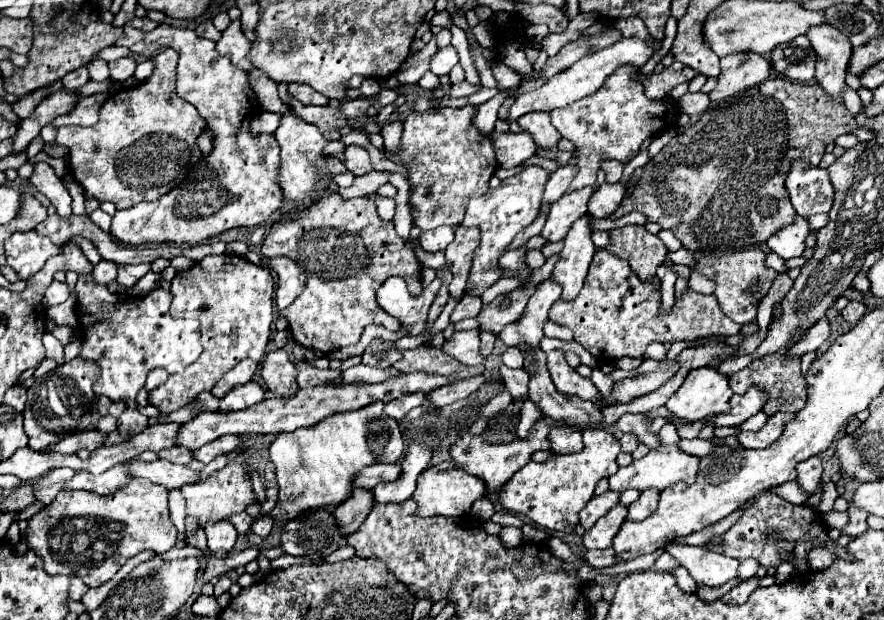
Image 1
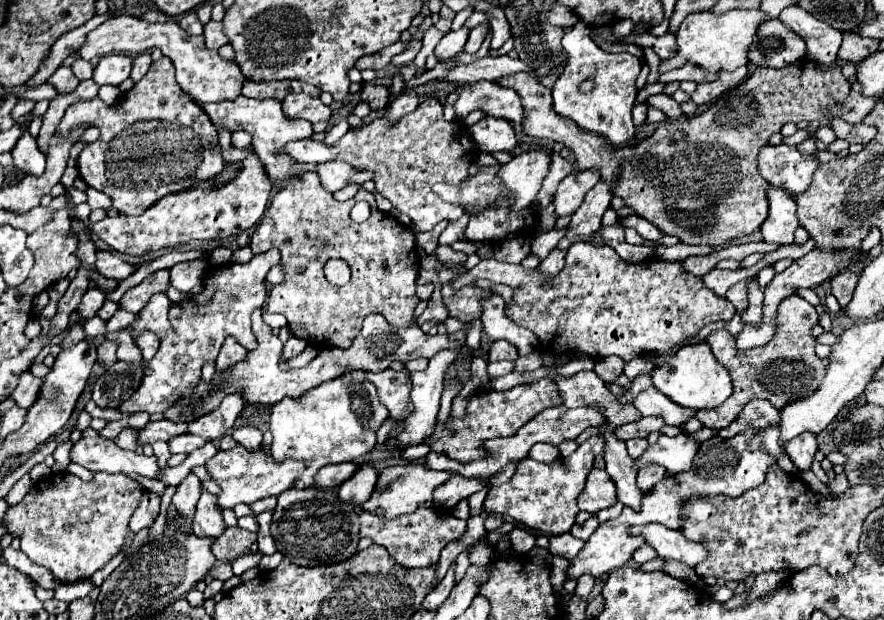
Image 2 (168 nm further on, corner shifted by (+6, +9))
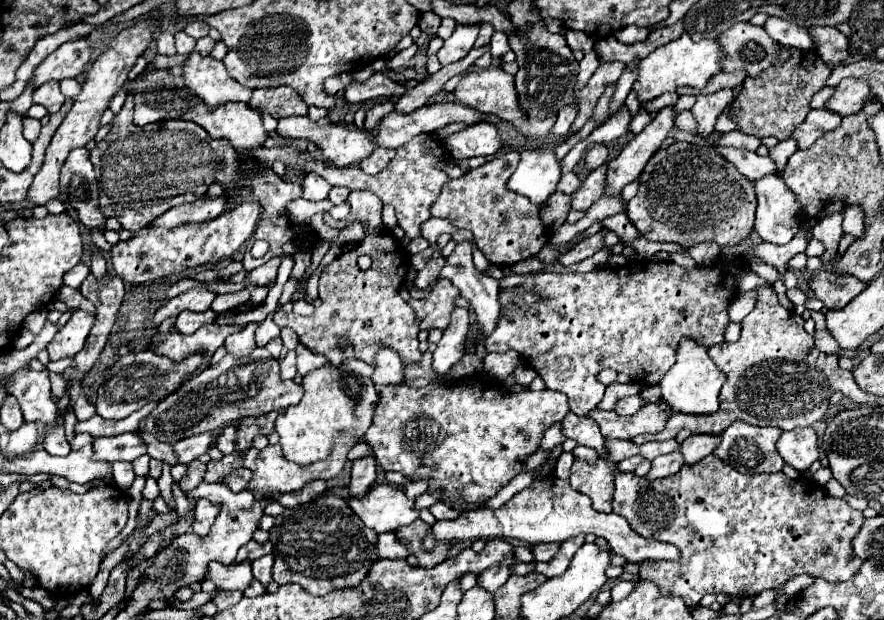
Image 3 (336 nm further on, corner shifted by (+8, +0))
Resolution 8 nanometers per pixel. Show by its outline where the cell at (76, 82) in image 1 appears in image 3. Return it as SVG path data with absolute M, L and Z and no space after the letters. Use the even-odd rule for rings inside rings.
M46 83L44 87L36 89L32 95L32 101L36 105L44 105L48 109L48 113L56 113L60 111L60 107L64 105L64 95L58 89L58 83Z

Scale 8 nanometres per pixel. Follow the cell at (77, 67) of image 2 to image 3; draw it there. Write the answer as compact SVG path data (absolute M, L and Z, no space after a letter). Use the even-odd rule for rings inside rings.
M64 79L64 81L60 81L60 91L64 97L72 99L74 95L80 93L80 83L76 79Z

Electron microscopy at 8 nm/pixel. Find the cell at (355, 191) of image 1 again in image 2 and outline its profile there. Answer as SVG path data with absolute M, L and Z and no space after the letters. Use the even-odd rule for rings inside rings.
M326 162L326 164L318 164L316 172L322 178L322 186L326 186L326 190L330 190L330 192L336 192L336 190L344 188L348 184L348 180L354 174L358 174L360 170L346 162Z

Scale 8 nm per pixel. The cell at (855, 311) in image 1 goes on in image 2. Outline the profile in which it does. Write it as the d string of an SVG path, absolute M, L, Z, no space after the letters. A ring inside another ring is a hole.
M844 272L844 274L838 274L836 278L832 278L832 294L836 296L836 300L840 302L842 308L848 306L848 302L852 300L856 282L858 282L858 276L852 272Z

